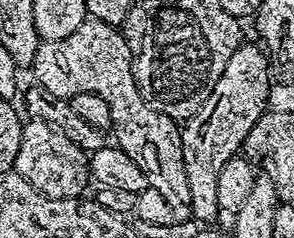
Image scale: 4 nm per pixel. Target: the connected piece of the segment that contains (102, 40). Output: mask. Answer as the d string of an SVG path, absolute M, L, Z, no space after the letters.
M83 21L76 29L72 29L72 33L68 33L68 37L60 37L60 41L52 41L46 43L45 46L39 50L38 65L36 68L37 82L42 84L50 93L58 95L62 99L73 101L80 97L96 97L100 101L104 101L104 105L108 105L108 113L112 117L112 142L115 147L121 149L128 157L132 157L132 161L136 165L136 169L140 169L140 173L144 173L144 181L146 188L152 189L159 193L159 198L162 198L164 204L169 208L172 217L175 221L182 221L186 218L186 210L188 209L188 185L186 184L186 131L183 124L178 123L171 115L164 113L160 109L153 107L144 96L142 96L142 86L138 83L138 68L136 66L136 57L130 52L130 44L119 32L113 31L111 27L105 27L103 23L95 23L93 21Z

